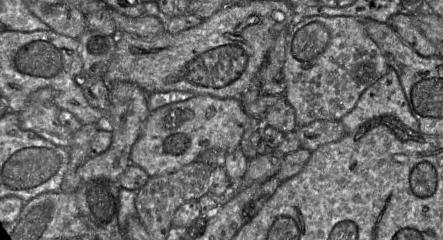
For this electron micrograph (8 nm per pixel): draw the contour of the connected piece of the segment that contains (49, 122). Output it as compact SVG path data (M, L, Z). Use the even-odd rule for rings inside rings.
M49 87L33 92L24 109L18 113L19 126L31 131L56 146L69 148L72 132L58 121L55 91Z

